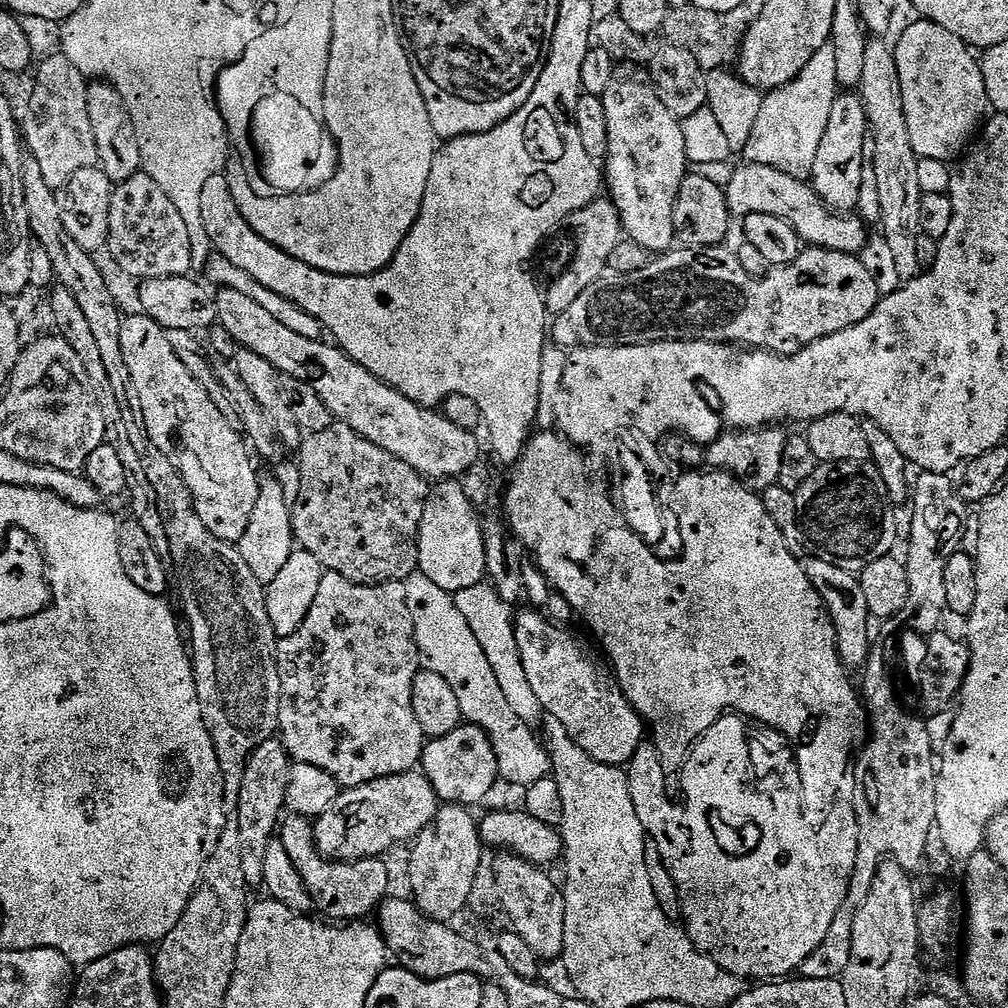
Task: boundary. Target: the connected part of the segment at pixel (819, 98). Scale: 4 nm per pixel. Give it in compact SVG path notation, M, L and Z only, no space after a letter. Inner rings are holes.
M830 42L824 44L822 50L818 50L810 62L806 62L804 69L789 84L771 89L763 97L746 149L747 159L751 163L774 166L789 172L791 176L811 173L838 95L834 54L834 46Z

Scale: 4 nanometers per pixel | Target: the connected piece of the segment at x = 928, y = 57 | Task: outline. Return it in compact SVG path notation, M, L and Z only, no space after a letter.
M922 18L902 35L898 71L906 126L917 156L944 160L955 152L963 153L968 139L977 135L985 119L984 111L990 108L984 70L977 53L962 38L950 34L950 30Z

